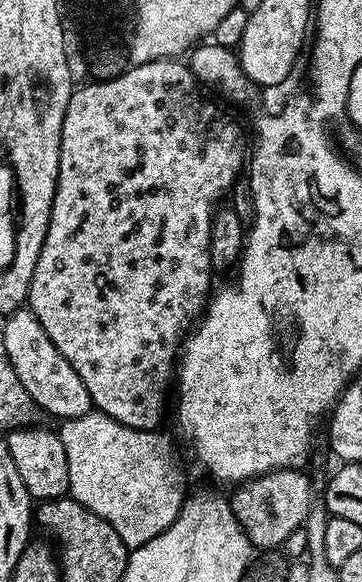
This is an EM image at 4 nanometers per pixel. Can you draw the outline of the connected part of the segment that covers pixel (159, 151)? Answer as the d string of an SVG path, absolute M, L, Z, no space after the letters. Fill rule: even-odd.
M166 57L140 65L132 64L130 68L110 79L99 79L101 81L83 85L80 89L78 86L71 94L61 129L59 178L57 191L53 195L53 211L49 215L49 231L33 271L27 305L31 313L37 315L37 323L45 327L45 335L49 335L53 347L57 347L57 351L61 351L61 355L73 363L73 371L81 375L81 383L85 383L91 404L96 410L131 428L158 430L163 408L167 405L167 384L170 381L172 384L172 374L177 369L177 358L185 334L192 328L196 318L206 310L213 293L211 221L217 212L215 201L221 200L223 196L226 198L233 189L235 181L244 172L249 153L246 148L243 150L242 127L233 118L226 117L213 102L207 101L200 81L191 73L190 64Z

